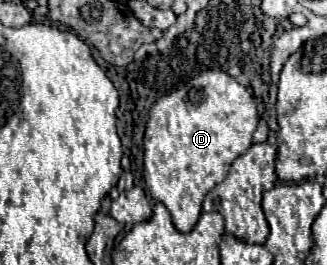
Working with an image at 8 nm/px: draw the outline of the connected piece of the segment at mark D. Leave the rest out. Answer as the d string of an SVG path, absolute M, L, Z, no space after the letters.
M205 70L153 104L143 140L143 176L151 196L165 204L179 232L193 230L205 194L223 182L231 162L251 146L257 122L251 92L223 70Z

